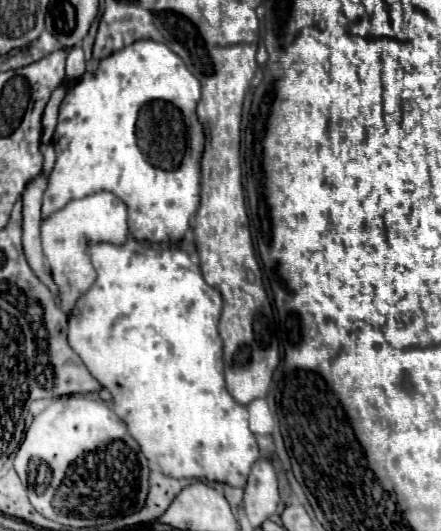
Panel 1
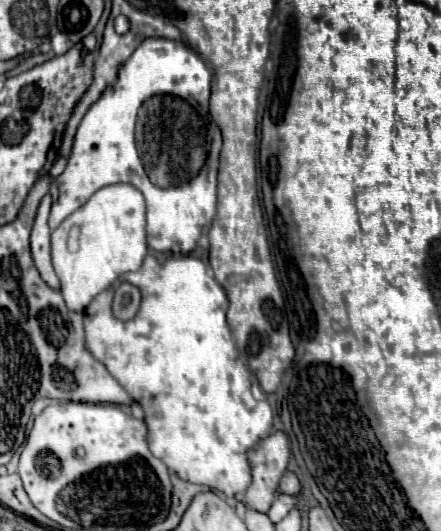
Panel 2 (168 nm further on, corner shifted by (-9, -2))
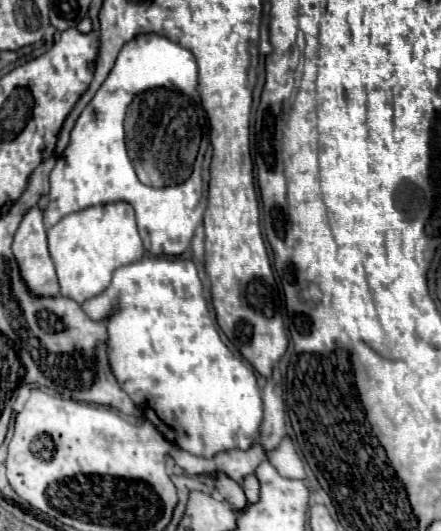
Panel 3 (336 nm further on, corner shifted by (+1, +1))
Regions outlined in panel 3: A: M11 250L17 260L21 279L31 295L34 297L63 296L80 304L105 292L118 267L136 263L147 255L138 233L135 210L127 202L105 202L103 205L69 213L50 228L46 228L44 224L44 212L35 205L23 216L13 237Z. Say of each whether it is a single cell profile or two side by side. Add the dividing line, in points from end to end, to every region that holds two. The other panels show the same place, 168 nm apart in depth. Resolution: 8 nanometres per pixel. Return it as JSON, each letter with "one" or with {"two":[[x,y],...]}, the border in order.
{"A":{"two":[[46,228],[45,235],[48,253],[54,266],[60,295]]}}

